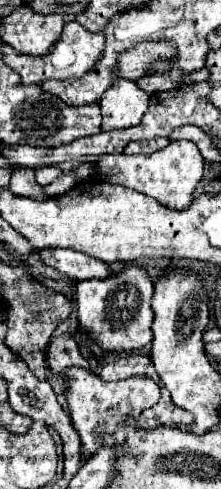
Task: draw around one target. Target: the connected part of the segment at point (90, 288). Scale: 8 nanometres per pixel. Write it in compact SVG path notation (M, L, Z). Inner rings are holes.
M128 267L122 273L110 275L104 281L90 279L90 281L80 281L76 285L76 305L78 305L78 325L80 329L88 331L90 337L100 343L104 351L132 351L140 349L146 343L152 341L152 291L154 285L150 277L146 275L144 269L138 267ZM118 291L126 291L126 297L120 299ZM116 329L124 331L124 339L116 337Z

